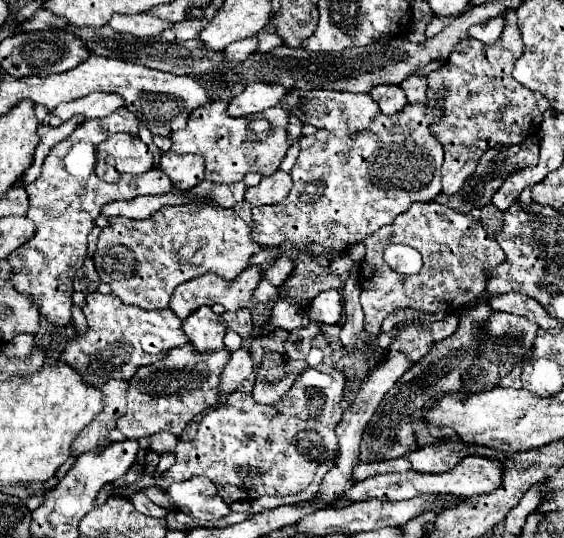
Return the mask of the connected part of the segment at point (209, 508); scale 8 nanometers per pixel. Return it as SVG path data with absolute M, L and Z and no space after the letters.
M194 476L184 482L176 482L168 488L168 492L174 496L176 510L192 516L194 520L220 520L226 518L232 510L222 500L218 488L210 484L204 476Z

